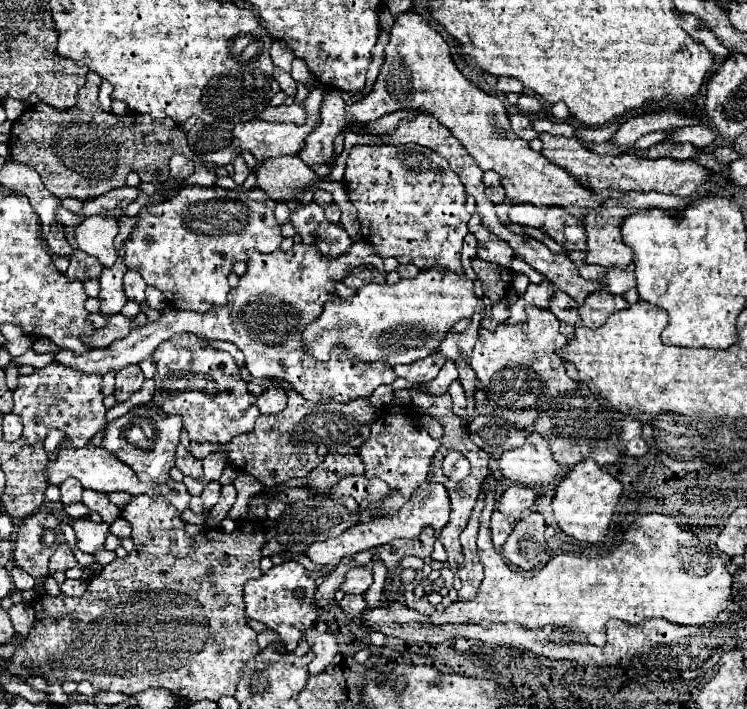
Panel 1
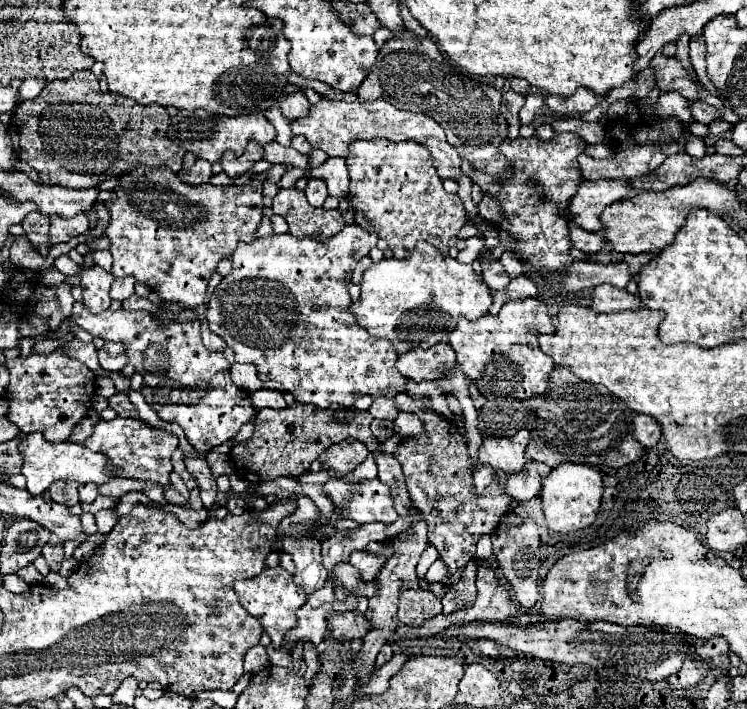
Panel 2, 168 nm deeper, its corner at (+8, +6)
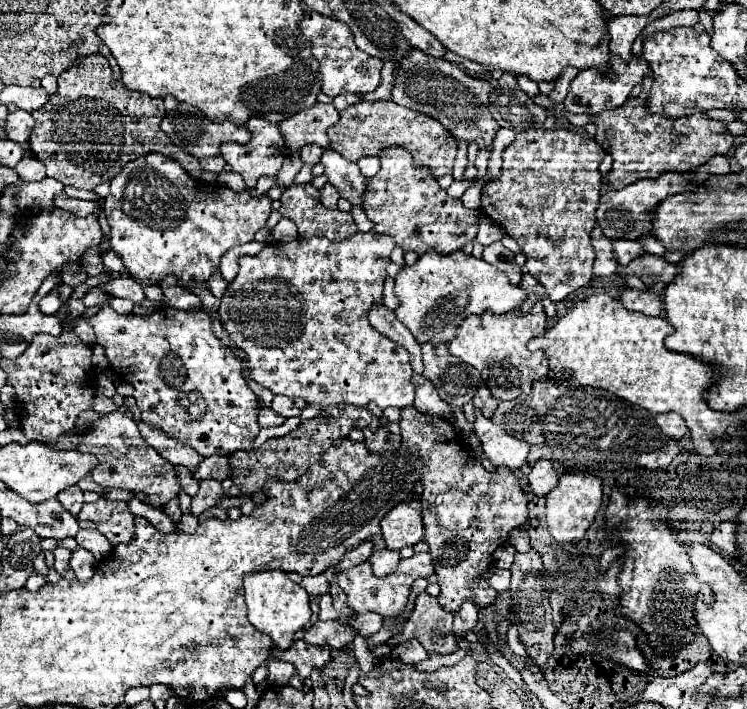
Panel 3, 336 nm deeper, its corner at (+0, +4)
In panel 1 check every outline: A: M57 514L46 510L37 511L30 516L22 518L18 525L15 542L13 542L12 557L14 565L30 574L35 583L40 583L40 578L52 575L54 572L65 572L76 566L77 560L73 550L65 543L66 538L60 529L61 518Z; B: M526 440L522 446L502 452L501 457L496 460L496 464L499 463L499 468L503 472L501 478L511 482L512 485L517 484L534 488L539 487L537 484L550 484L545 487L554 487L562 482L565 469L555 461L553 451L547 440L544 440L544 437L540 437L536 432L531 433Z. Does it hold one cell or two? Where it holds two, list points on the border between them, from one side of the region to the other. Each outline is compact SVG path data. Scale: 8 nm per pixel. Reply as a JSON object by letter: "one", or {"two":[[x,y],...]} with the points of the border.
{"A":{"two":[[64,543],[48,559],[48,574]]},"B":"one"}

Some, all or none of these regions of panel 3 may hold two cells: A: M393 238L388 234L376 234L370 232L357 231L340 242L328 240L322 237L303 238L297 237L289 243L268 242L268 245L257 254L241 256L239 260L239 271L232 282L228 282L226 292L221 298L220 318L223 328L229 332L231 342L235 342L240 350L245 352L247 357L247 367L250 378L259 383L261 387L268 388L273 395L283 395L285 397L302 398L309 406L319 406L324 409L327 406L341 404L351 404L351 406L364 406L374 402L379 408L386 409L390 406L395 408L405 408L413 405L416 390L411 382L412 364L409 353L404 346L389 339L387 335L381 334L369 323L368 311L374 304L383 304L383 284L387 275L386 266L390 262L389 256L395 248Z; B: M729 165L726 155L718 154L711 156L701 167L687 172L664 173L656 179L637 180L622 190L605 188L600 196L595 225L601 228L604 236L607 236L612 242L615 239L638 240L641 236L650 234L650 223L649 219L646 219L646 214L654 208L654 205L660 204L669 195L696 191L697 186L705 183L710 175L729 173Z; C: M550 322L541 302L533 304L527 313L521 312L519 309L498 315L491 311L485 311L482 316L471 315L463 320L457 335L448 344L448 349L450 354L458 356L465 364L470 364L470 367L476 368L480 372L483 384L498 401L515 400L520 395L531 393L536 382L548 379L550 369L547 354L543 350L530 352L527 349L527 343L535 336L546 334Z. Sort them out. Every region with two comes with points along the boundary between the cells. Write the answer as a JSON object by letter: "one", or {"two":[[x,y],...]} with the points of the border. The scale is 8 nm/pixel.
{"A":"one","B":"one","C":"one"}

